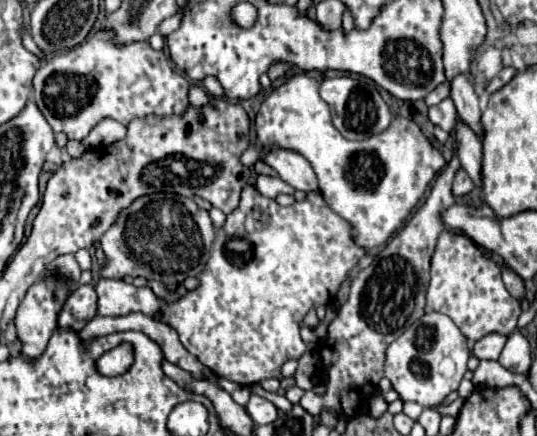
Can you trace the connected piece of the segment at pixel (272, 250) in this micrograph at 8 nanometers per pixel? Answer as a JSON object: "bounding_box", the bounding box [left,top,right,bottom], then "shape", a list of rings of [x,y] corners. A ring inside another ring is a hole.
{"bounding_box":[95,184,365,386],"shape":[[[247,184],[241,192],[239,206],[215,234],[209,262],[197,276],[199,284],[195,290],[189,290],[177,302],[165,302],[147,286],[137,288],[123,280],[99,280],[95,286],[99,296],[97,314],[123,316],[129,312],[143,312],[151,318],[159,318],[175,328],[181,344],[217,376],[249,386],[265,378],[281,378],[281,366],[305,353],[307,346],[299,336],[299,322],[311,308],[331,302],[349,270],[355,268],[363,256],[365,250],[351,240],[351,226],[327,208],[321,194],[309,192],[305,200],[283,208],[277,206],[275,200],[259,194],[255,186]]]}

